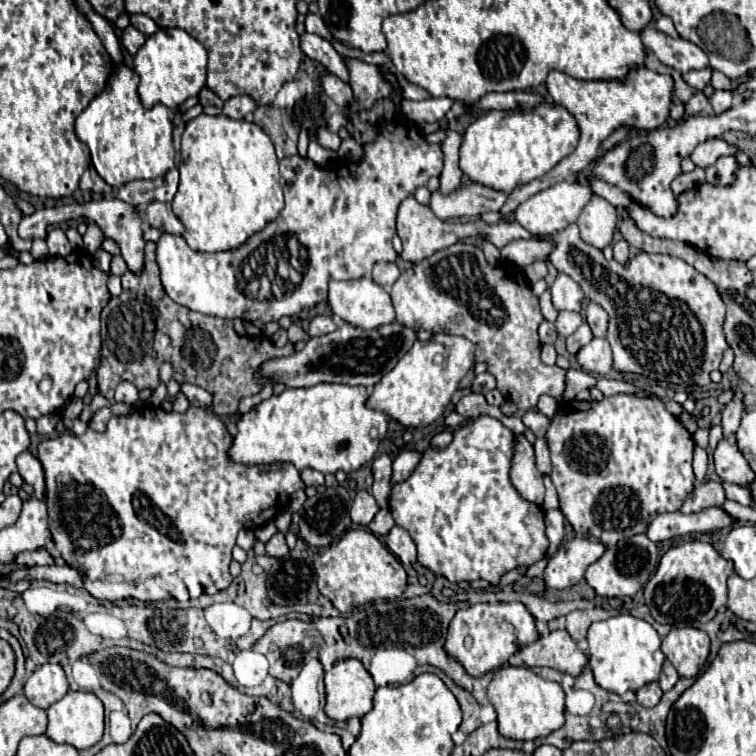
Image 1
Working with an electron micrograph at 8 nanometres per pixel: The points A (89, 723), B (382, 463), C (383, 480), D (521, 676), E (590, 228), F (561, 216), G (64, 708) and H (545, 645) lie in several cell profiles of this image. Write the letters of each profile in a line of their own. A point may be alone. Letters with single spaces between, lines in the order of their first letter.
A G
B C
D
E
F
H

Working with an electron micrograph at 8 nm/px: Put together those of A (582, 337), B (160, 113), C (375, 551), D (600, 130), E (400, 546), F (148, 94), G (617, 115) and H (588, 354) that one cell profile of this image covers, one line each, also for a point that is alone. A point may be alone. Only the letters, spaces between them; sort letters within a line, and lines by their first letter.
A
B
C
D G
E
F
H

